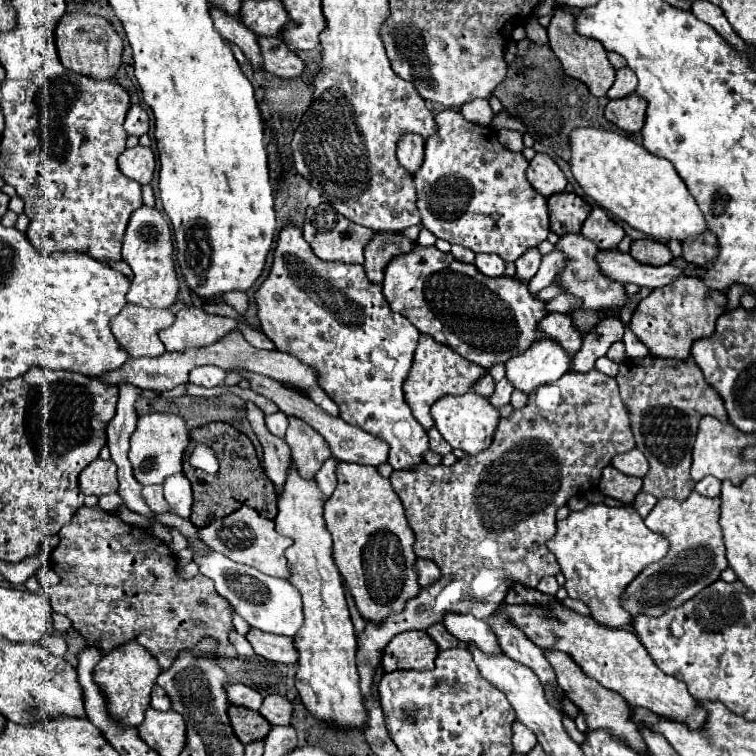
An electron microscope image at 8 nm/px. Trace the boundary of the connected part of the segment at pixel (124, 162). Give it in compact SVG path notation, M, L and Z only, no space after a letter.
M133 147L133 149L125 149L119 155L119 169L123 175L127 175L129 179L147 185L153 179L155 173L155 155L149 147Z

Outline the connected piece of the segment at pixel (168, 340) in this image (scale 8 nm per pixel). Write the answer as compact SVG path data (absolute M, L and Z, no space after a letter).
M187 307L175 315L175 323L171 327L159 333L159 339L167 351L181 351L187 347L213 345L235 327L235 319L209 315L199 307Z

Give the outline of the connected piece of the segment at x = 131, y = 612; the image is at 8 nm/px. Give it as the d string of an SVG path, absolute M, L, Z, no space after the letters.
M79 507L71 521L59 531L59 545L53 551L53 571L61 577L61 583L47 589L47 599L55 613L63 613L73 629L85 637L87 645L97 647L103 655L113 649L135 641L141 643L159 663L161 669L169 669L181 651L193 651L203 637L213 637L217 647L215 657L239 657L229 643L233 627L231 605L215 591L213 581L205 575L193 579L179 577L175 553L147 529L127 525L115 513L107 513L101 507Z

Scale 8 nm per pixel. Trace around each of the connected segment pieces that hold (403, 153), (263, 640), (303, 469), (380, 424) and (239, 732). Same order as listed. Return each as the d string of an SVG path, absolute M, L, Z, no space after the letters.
M409 133L409 135L403 135L399 141L397 141L397 161L409 171L409 173L415 173L419 167L421 167L421 161L423 161L423 137L421 135L415 135L415 133Z
M255 629L249 631L247 639L253 645L255 653L265 657L267 661L291 665L291 663L297 663L297 659L299 659L293 639L277 637L273 633L261 633L261 631L255 631Z
M289 417L285 441L291 447L293 465L303 479L313 479L317 469L331 457L327 441L319 433L313 433L305 421L297 421L297 417Z
M287 225L279 233L271 273L255 293L255 299L263 333L275 343L277 351L289 353L317 371L317 383L339 405L339 417L343 421L387 441L391 447L389 465L393 469L409 469L423 463L421 453L429 449L429 437L411 417L411 409L405 403L401 389L411 371L413 353L421 333L409 325L405 317L391 311L381 285L373 285L365 277L361 265L321 261L301 237L301 229Z
M231 705L227 709L227 713L231 719L233 733L243 745L253 743L253 741L263 741L267 737L267 733L271 731L269 721L265 721L265 717L261 717L261 713L257 713L257 711L249 711L249 709Z

